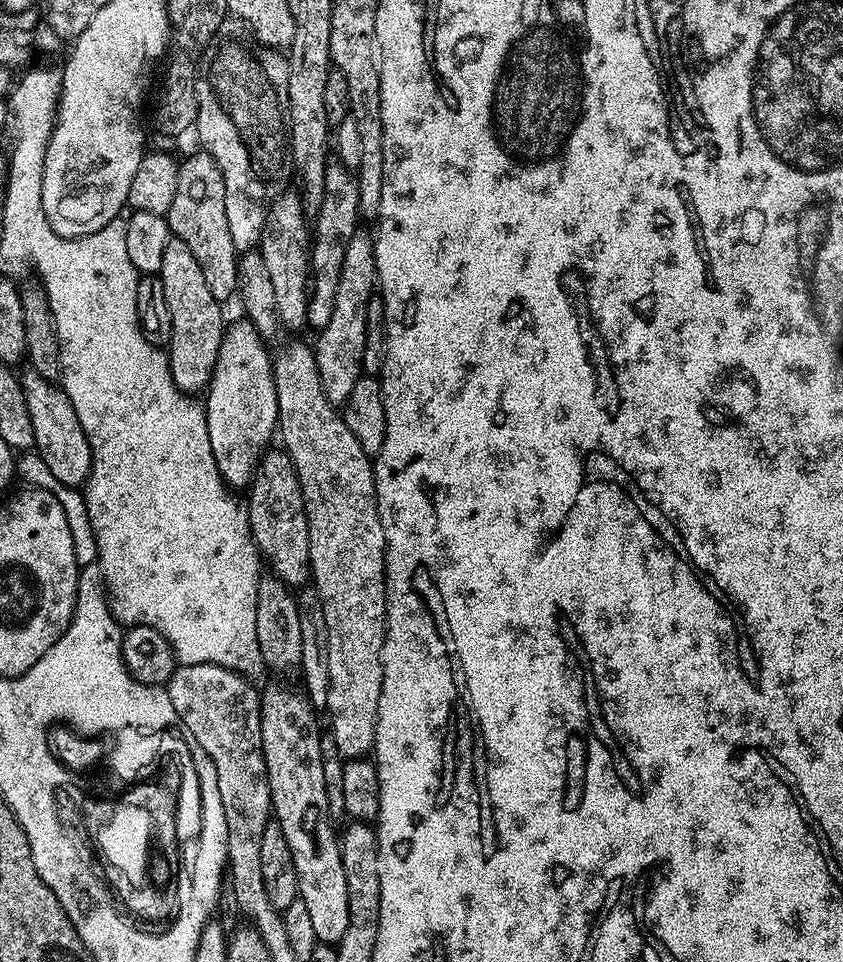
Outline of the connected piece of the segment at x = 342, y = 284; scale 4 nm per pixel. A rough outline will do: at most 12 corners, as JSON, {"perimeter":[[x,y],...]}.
{"perimeter":[[357,230],[314,343],[322,394],[347,405],[364,367],[376,245]]}

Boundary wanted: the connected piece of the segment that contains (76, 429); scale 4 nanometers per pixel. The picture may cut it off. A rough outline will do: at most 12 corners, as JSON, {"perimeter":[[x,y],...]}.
{"perimeter":[[33,370],[22,383],[35,451],[79,489],[92,451],[59,383]]}

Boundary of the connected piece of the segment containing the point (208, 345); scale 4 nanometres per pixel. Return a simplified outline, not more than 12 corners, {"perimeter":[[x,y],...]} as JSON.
{"perimeter":[[169,238],[158,275],[181,392],[207,389],[226,327],[202,266]]}

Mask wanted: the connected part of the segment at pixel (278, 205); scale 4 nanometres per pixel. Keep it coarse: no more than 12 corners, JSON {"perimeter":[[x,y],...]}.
{"perimeter":[[276,197],[258,251],[287,328],[308,319],[310,220]]}

